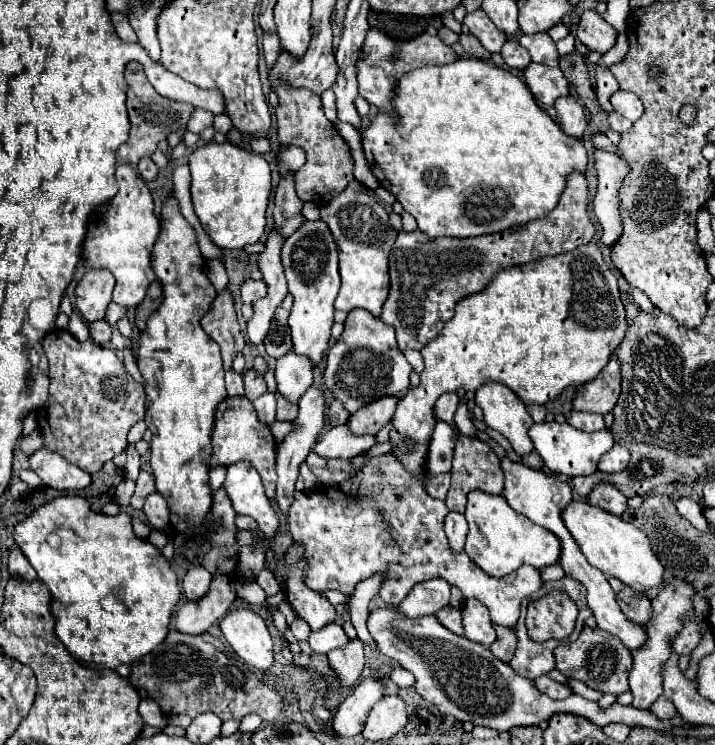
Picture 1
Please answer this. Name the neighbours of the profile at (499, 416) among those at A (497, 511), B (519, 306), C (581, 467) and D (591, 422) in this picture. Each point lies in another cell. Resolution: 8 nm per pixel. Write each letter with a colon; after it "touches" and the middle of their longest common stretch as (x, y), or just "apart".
A: apart
B: touches (506, 386)
C: touches (530, 436)
D: apart

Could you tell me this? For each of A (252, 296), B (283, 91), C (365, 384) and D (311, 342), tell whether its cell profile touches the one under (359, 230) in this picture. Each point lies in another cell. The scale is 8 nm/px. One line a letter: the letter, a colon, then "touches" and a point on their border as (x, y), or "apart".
A: apart
B: touches (338, 193)
C: touches (366, 310)
D: touches (338, 260)

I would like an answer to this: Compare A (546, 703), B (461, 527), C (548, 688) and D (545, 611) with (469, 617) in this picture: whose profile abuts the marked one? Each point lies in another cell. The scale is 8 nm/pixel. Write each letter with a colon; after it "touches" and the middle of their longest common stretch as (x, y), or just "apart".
A: touches (475, 642)
B: apart
C: apart
D: apart

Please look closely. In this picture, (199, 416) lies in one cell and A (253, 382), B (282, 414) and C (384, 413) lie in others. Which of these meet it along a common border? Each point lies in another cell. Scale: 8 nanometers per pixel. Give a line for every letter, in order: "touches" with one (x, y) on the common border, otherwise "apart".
A: apart
B: apart
C: apart

